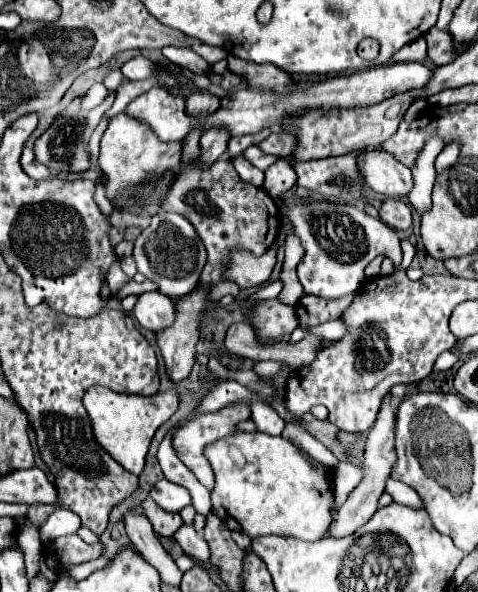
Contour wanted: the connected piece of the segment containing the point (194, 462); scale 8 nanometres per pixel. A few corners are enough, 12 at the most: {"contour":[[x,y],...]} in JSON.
{"contour":[[246,402],[198,416],[174,434],[178,458],[212,490],[204,448],[250,420]]}

